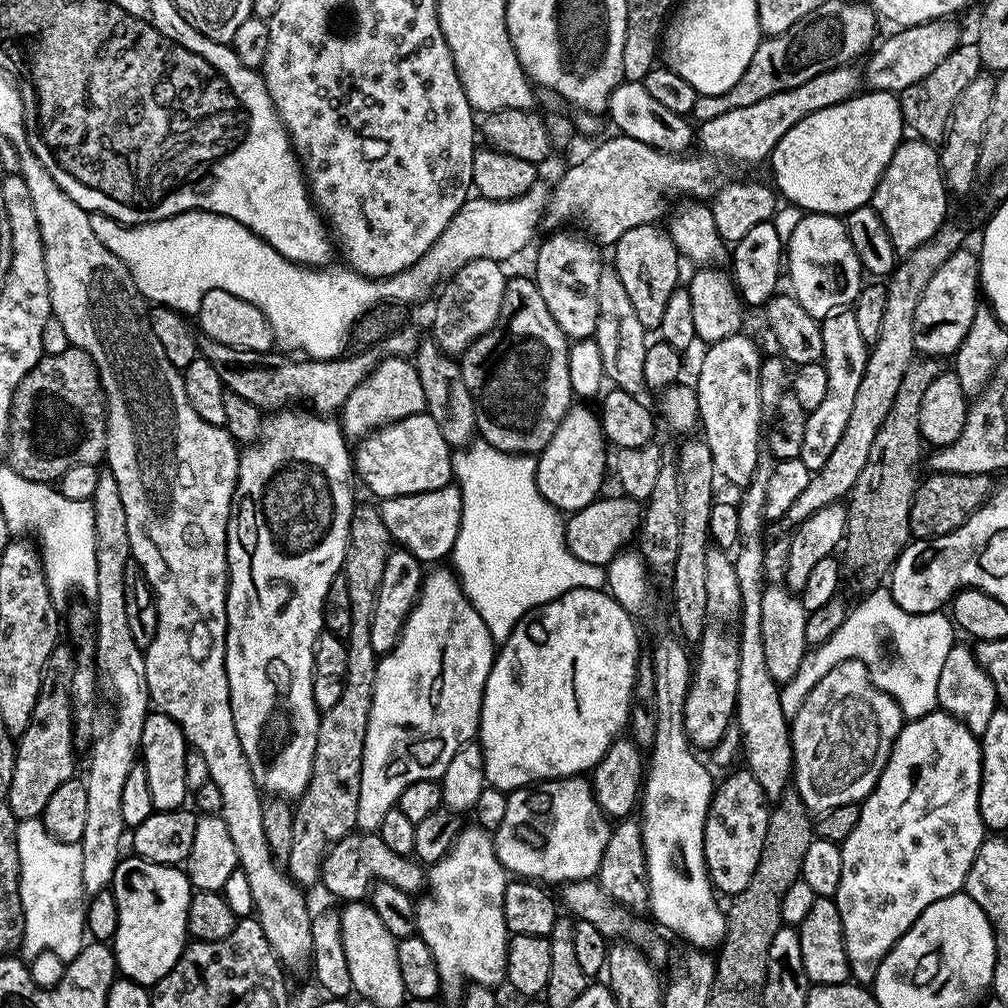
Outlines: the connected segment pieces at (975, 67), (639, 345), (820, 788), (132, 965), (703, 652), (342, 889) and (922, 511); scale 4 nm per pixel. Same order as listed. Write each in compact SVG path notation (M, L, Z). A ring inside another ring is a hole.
M961 42L954 51L946 54L922 82L914 82L914 86L906 86L898 95L900 97L900 113L904 119L905 125L912 128L917 137L921 140L928 141L929 144L936 146L943 141L944 137L950 131L952 123L952 111L966 86L974 82L976 76L981 75L982 65L978 46L975 42Z
M601 267L598 278L598 326L595 342L602 354L605 377L615 387L633 394L645 391L642 362L646 358L646 350L650 343L649 337L644 337L646 330L642 322L638 322L638 313L634 310L634 302L630 302L630 294L622 284L622 278L616 273L615 267Z
M843 660L834 666L834 670L830 670L830 674L819 677L813 684L816 685L805 694L796 717L793 715L790 720L791 775L794 780L796 776L794 790L802 798L809 813L823 814L834 810L834 806L863 802L872 793L906 717L890 694L878 690L878 686L872 684L866 666L857 660Z
M128 854L114 870L110 891L118 902L118 930L116 937L110 941L110 947L116 954L119 975L123 979L132 980L135 984L154 986L174 967L186 947L188 936L186 914L194 891L188 880L187 871L171 864L146 862L141 856Z
M708 626L705 627L702 638L698 642L696 654L694 652L694 667L692 669L692 681L688 686L686 694L686 710L684 711L684 729L688 735L688 741L691 742L693 749L712 750L724 737L730 725L733 723L736 713L736 691L738 690L738 650L740 649L737 637L728 632L723 632L723 627Z
M354 830L333 844L325 854L320 884L330 895L337 896L340 902L363 901L377 882L398 886L398 890L416 894L425 887L426 872L420 861L412 856L394 854L394 850L390 850L390 846L386 846L386 842L382 842L382 838L375 832Z
M932 472L916 485L916 493L910 506L909 533L917 540L933 540L950 534L962 526L981 504L987 501L994 488L991 475L950 474L949 472Z

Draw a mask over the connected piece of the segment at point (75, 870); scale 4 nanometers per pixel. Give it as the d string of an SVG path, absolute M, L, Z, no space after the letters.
M40 818L17 823L16 849L24 911L24 939L18 952L27 961L33 982L39 988L53 988L62 978L66 962L74 959L86 943L82 850L79 844L58 842L58 838L48 833Z

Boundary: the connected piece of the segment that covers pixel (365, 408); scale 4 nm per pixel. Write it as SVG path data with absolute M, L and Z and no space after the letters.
M388 356L382 363L364 379L346 398L342 411L338 419L340 427L343 428L345 437L349 441L359 442L364 439L370 432L376 431L377 428L384 428L388 424L394 423L407 416L413 416L426 409L426 394L422 392L422 378L418 378L418 370L411 359L402 356Z

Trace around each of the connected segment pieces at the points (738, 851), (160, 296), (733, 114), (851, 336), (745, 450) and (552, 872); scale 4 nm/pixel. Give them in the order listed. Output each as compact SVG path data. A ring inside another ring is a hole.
M747 770L732 772L724 781L715 785L712 801L708 807L708 817L704 823L704 865L708 867L708 878L717 893L728 892L729 897L737 896L754 878L754 870L766 842L766 826L770 811L770 797L758 786L758 778Z
M538 182L529 192L513 200L465 200L458 210L456 219L450 222L450 226L434 242L432 249L422 254L422 258L418 258L414 266L393 276L386 276L382 280L362 276L347 266L315 268L295 264L293 260L287 260L282 254L278 254L278 250L271 248L260 236L255 236L249 228L242 226L242 222L213 212L183 212L165 220L131 226L118 224L109 220L107 216L97 215L94 223L98 238L128 267L145 301L156 306L174 308L181 314L194 314L200 309L202 298L207 292L215 288L230 290L230 294L246 298L246 302L258 306L258 310L266 314L281 353L303 354L310 360L334 360L345 351L344 339L349 339L356 320L362 318L366 310L379 304L390 303L413 306L412 304L426 299L428 295L431 297L437 285L451 278L466 262L478 258L508 262L511 256L518 255L535 238L536 231L542 228L549 195L549 185Z
M852 66L831 68L810 78L810 82L802 82L802 86L770 94L770 98L754 102L754 106L738 106L738 110L726 110L726 114L718 114L718 118L703 121L698 128L698 148L700 144L706 155L717 156L720 160L733 160L736 164L760 164L763 160L765 163L790 126L798 126L802 118L857 95L862 76L854 69Z
M852 310L831 312L820 320L822 330L822 346L826 370L826 398L806 418L806 435L802 441L802 454L799 460L806 470L815 473L825 465L827 458L834 451L834 446L841 441L845 433L846 422L853 413L854 398L858 395L858 386L862 382L862 374L866 374L869 345L864 343L862 333L858 331L856 313Z
M743 331L730 338L722 338L722 342L709 344L703 350L705 352L700 360L700 373L694 381L700 411L699 427L702 430L704 428L702 439L706 446L710 446L717 477L721 481L729 480L732 484L746 486L756 473L757 466L762 463L762 423L766 414L760 393L762 351Z
M583 775L566 776L562 780L542 780L511 793L506 818L502 818L502 826L498 826L492 836L492 845L498 854L498 862L502 862L513 877L563 886L569 880L590 880L599 873L602 854L611 833L609 817L601 812L591 783Z

